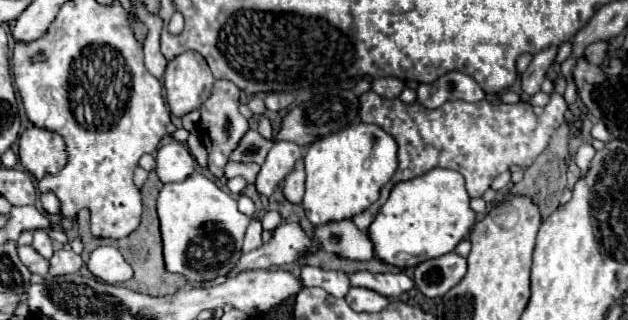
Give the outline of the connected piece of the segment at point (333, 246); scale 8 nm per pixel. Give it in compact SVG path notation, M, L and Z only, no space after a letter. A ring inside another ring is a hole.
M352 220L332 222L326 226L318 226L314 230L314 238L322 244L326 252L352 258L352 260L370 260L374 256L372 240L362 234Z

